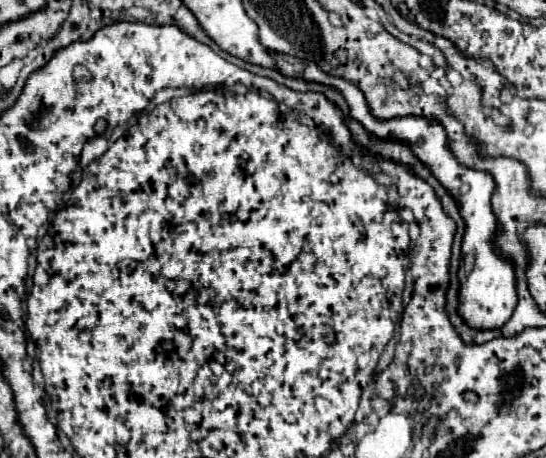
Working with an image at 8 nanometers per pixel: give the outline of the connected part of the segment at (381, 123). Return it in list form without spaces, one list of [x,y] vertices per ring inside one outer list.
[[[281,54],[281,66],[285,66],[285,64],[289,64],[291,68],[293,66],[297,68],[293,74],[287,74],[287,76],[297,76],[297,78],[303,76],[303,80],[329,84],[329,86],[335,86],[337,90],[341,90],[341,94],[345,96],[345,100],[351,108],[351,116],[357,122],[361,122],[375,136],[405,140],[411,146],[417,146],[419,160],[425,162],[431,168],[431,172],[435,174],[435,178],[457,198],[457,202],[461,206],[461,216],[467,224],[461,250],[463,250],[463,254],[475,256],[475,266],[469,274],[463,270],[463,266],[459,268],[459,280],[461,280],[459,312],[465,318],[465,322],[473,328],[501,328],[511,318],[511,314],[517,306],[517,280],[515,280],[515,264],[495,252],[495,236],[497,236],[499,224],[497,224],[497,218],[491,210],[491,194],[495,192],[493,176],[489,172],[467,168],[457,160],[457,156],[451,150],[449,136],[447,136],[445,128],[441,126],[441,122],[425,118],[425,116],[413,116],[413,114],[411,116],[397,116],[391,120],[379,120],[371,114],[371,108],[367,106],[363,92],[355,84],[347,82],[345,78],[337,78],[337,76],[323,72],[315,62],[303,62],[301,58]]]

